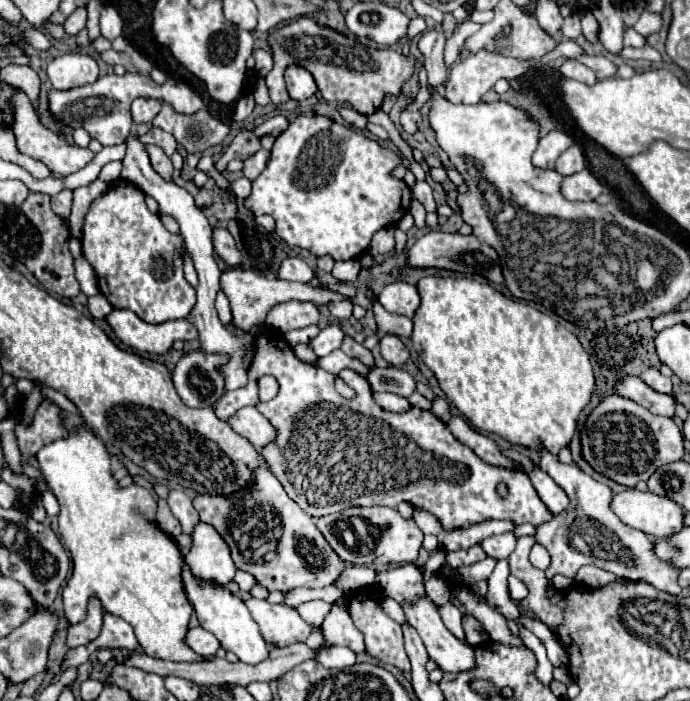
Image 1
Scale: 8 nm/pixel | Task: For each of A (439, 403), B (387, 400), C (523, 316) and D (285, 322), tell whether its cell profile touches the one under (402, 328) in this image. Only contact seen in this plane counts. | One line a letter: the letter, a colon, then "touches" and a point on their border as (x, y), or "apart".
A: apart
B: apart
C: touches (412, 328)
D: apart

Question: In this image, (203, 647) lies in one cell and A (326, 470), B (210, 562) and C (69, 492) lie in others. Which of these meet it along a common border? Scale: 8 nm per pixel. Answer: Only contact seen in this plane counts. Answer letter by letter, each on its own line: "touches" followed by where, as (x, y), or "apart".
A: apart
B: apart
C: touches (189, 646)

